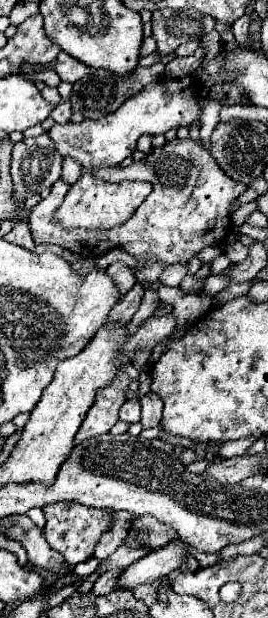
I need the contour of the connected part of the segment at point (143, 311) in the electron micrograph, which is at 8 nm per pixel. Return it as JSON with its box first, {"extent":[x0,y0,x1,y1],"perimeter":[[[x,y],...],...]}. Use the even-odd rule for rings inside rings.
{"extent":[129,290,159,333],"perimeter":[[[146,290],[137,313],[135,313],[129,322],[129,333],[135,333],[135,331],[139,328],[139,325],[153,314],[153,312],[158,308],[158,305],[159,298],[155,290]]]}

